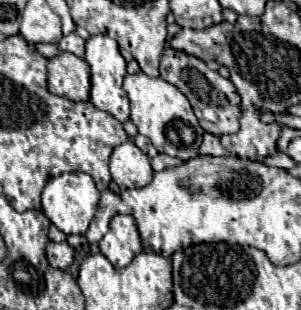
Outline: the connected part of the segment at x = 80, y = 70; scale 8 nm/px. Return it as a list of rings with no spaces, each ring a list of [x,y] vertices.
[[[60,51],[48,59],[48,91],[70,101],[88,101],[90,73],[84,59]]]

